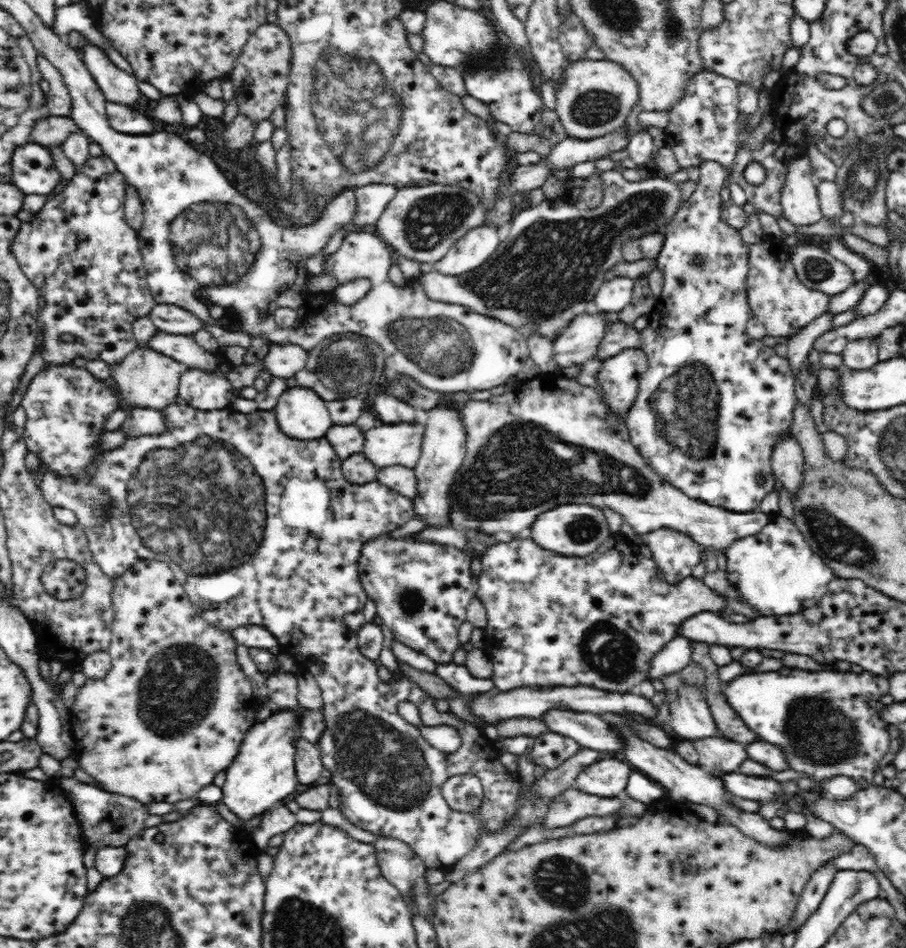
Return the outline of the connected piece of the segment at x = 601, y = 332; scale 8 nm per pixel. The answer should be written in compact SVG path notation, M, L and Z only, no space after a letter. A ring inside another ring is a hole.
M599 312L579 315L570 321L564 332L553 340L558 366L580 366L594 359L612 321L619 322L616 316Z

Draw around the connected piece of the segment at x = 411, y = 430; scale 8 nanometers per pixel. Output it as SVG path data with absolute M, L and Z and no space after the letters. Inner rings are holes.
M380 423L365 432L362 452L376 467L404 466L414 469L421 456L426 424Z

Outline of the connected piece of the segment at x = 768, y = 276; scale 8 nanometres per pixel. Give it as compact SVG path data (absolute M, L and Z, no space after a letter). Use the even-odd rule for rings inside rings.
M760 241L750 246L748 252L747 295L753 316L767 329L767 336L790 338L799 334L808 324L828 311L831 296L810 289L798 279L788 251L782 251L780 244Z

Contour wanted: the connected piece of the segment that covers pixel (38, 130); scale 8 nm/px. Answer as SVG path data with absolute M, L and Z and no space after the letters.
M49 116L42 118L34 124L34 128L30 131L29 140L33 144L50 146L62 145L65 138L69 134L78 130L78 126L70 117L63 118L62 116Z

